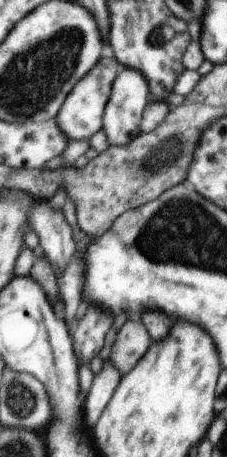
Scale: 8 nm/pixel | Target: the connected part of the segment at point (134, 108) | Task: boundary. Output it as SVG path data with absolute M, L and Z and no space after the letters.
M123 68L114 78L111 85L111 90L108 96L108 101L103 109L101 119L101 129L107 145L110 146L125 146L136 134L140 133L139 123L141 113L147 103L154 101L146 78L140 72L132 68Z

